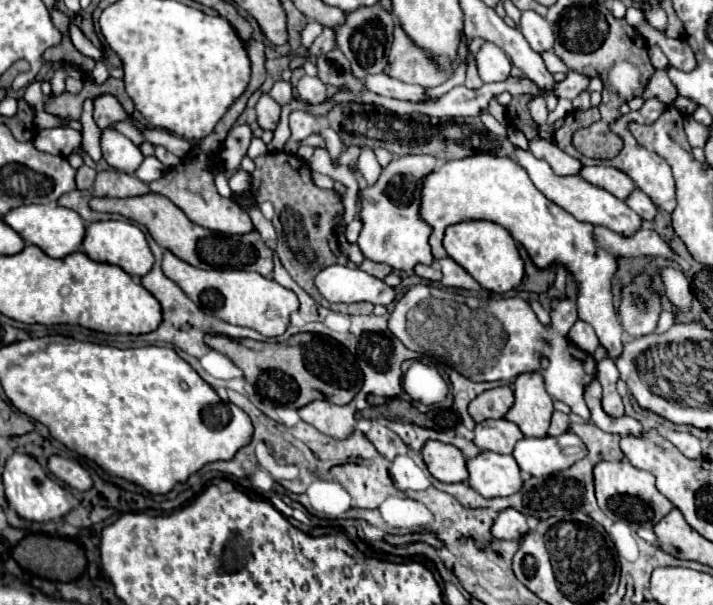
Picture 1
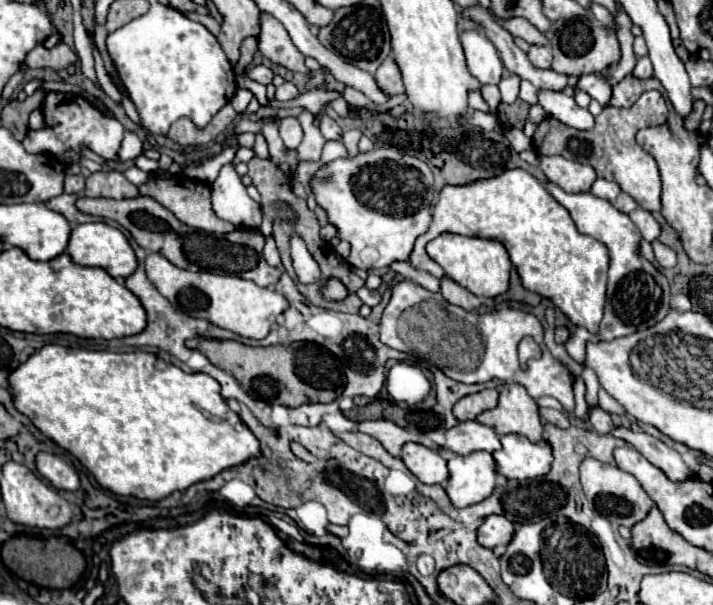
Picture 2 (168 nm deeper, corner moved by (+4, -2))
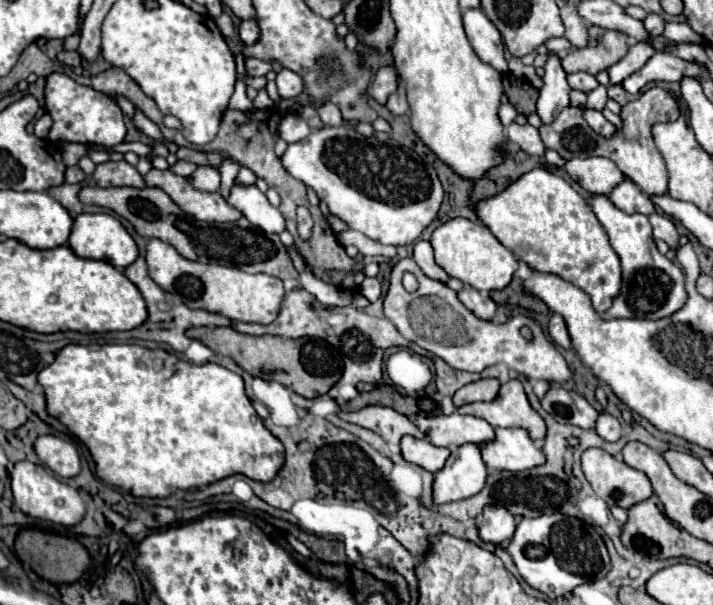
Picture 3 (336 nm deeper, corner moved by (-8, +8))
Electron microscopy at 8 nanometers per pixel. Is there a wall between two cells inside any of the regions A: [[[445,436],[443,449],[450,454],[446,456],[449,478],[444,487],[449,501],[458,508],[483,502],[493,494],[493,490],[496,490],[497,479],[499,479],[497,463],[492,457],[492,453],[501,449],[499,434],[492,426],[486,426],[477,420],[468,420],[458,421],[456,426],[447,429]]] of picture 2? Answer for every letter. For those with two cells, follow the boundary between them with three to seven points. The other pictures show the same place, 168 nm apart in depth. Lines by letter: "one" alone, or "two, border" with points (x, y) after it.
A: two, border (491, 453), (478, 450), (467, 454), (454, 452), (450, 454)

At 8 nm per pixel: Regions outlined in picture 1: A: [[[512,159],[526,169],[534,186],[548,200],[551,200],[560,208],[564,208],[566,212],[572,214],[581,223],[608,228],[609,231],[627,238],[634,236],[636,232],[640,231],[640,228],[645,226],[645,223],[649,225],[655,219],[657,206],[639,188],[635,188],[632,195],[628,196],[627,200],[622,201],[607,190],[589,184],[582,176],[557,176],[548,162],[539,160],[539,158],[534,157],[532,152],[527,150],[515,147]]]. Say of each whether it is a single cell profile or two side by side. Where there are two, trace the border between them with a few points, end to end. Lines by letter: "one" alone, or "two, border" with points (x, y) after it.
A: two, border (625, 201), (635, 211), (645, 222)

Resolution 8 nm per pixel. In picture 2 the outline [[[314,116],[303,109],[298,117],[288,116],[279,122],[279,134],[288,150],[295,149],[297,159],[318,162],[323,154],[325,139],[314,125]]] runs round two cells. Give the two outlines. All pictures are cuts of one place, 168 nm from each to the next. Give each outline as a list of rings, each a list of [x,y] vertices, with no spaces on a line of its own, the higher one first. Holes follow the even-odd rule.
[[[303,109],[298,115],[298,120],[303,129],[302,143],[295,149],[299,161],[313,160],[318,162],[323,154],[325,139],[318,126],[314,125],[314,118],[311,112],[306,109]]]
[[[288,116],[279,122],[279,134],[288,150],[296,149],[303,139],[303,129],[298,117]]]

